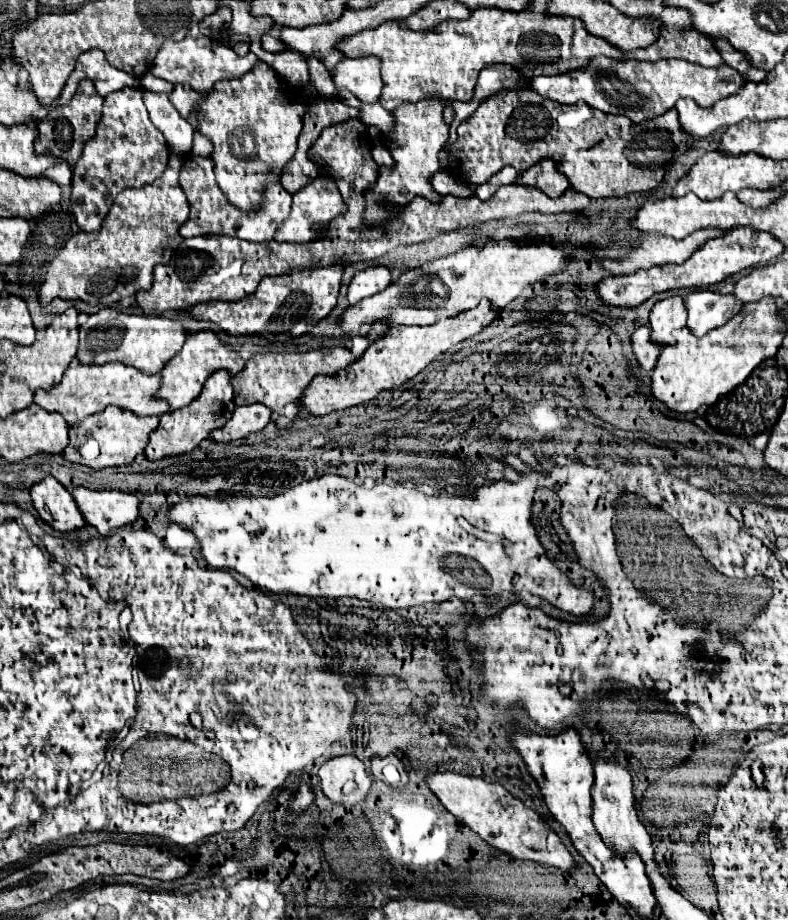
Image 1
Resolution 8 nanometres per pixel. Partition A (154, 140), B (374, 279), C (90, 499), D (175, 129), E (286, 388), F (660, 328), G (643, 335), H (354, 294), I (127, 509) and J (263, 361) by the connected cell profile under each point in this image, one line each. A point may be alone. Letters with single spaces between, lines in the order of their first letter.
A
B H
C I
D
E J
F
G

